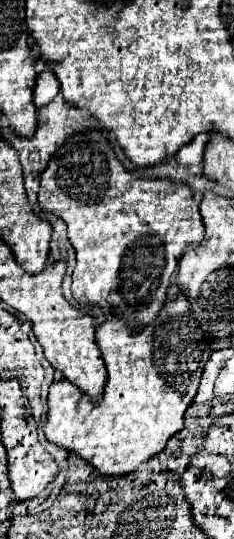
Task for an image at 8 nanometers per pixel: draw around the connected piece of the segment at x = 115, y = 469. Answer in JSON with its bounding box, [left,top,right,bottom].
[43,295,211,477]

